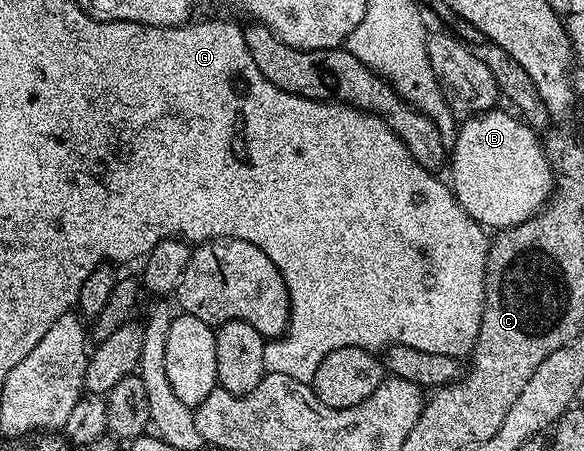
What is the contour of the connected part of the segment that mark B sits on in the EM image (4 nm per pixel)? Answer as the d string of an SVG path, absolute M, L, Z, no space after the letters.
M494 108L464 119L456 131L451 147L451 189L457 202L480 226L494 226L494 231L497 232L523 224L527 219L540 214L555 190L555 171L549 164L549 156L538 131L533 130L516 113L510 113L504 114L501 108Z

